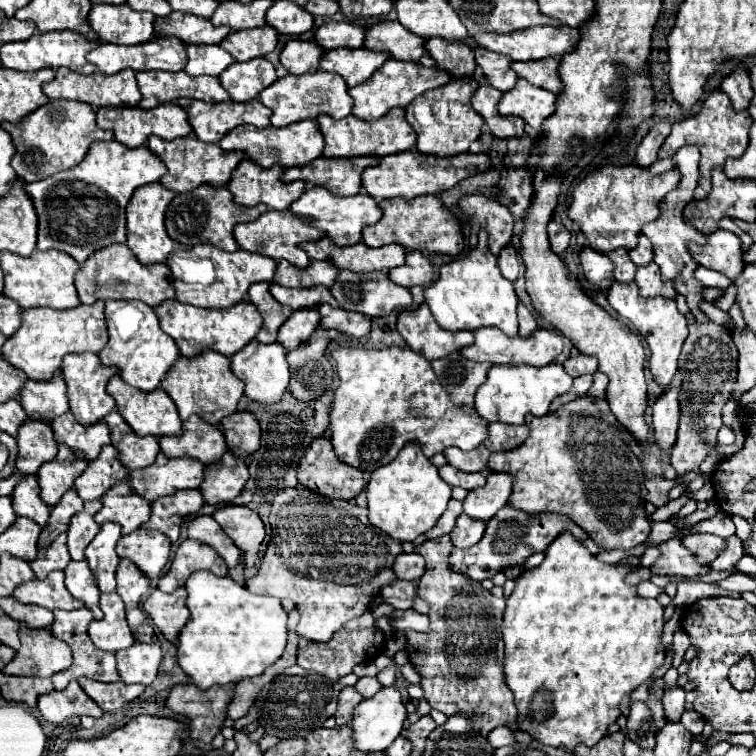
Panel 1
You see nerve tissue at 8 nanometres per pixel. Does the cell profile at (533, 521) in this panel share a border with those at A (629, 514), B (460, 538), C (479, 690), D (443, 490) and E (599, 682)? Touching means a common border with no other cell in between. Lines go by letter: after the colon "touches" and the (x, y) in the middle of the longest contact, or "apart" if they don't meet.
A: touches (552, 512)
B: touches (473, 544)
C: touches (460, 572)
D: apart
E: touches (560, 533)

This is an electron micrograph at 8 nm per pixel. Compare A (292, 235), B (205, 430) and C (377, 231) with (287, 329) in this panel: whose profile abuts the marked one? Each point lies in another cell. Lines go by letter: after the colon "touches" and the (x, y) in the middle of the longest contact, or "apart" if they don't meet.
A: apart
B: apart
C: apart

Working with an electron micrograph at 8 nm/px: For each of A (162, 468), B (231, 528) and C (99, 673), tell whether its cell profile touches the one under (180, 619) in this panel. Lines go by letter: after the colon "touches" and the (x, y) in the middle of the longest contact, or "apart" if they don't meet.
A: apart
B: apart
C: apart

